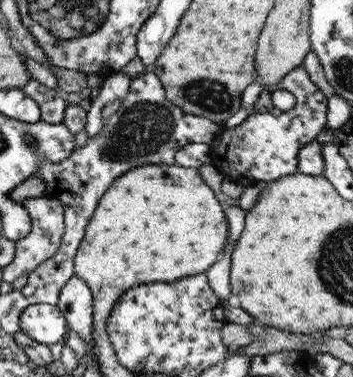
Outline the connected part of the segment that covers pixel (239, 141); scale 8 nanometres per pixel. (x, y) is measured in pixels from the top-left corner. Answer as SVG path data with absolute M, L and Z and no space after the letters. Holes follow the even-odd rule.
M303 64L294 68L292 75L283 77L276 86L265 89L254 104L253 113L247 120L233 128L224 129L223 134L210 143L210 162L217 166L225 180L247 180L249 182L273 182L295 174L299 170L299 150L315 140L327 124L327 97L307 74ZM275 89L287 90L296 98L294 107L280 111L271 102Z

